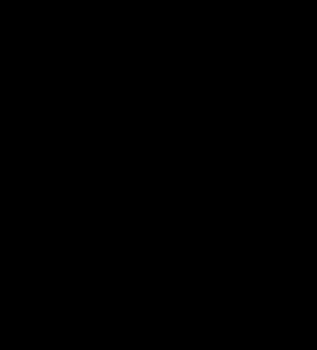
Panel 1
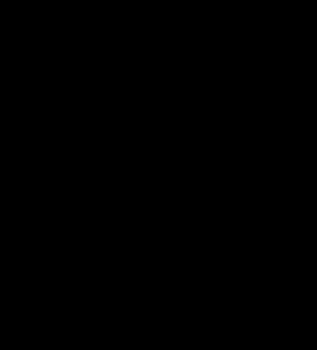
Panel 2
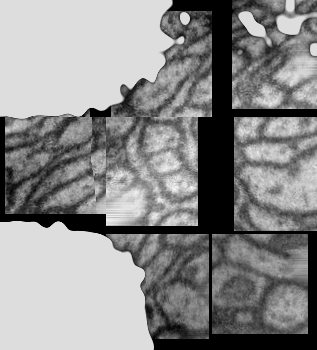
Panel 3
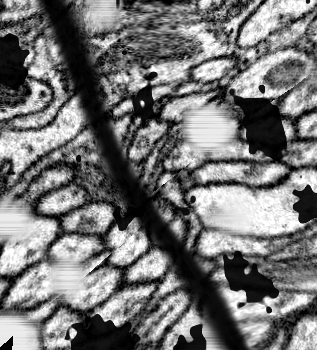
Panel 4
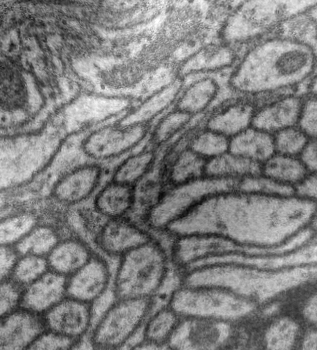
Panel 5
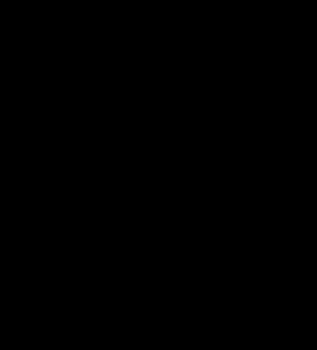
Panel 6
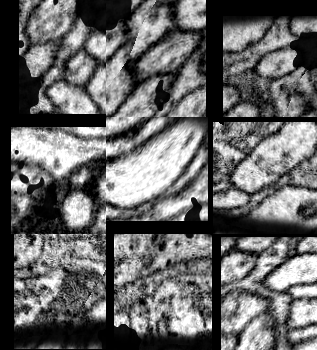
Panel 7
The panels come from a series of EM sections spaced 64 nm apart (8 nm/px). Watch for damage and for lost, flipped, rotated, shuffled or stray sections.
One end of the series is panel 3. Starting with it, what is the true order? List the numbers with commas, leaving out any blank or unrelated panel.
3, 4, 5, 7

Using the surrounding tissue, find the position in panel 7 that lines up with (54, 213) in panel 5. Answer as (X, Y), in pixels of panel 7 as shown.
(265, 83)

